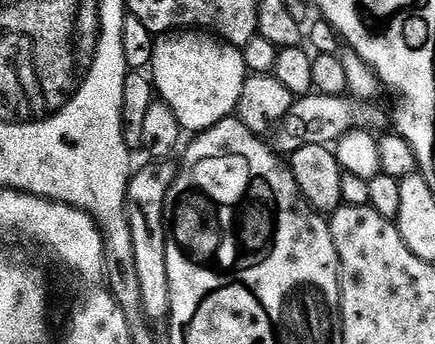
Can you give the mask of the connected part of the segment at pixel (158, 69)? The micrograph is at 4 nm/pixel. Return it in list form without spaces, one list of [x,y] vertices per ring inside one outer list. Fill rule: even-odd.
[[[173,31],[156,37],[150,76],[159,100],[165,101],[174,111],[174,115],[178,115],[181,130],[192,129],[193,134],[198,134],[235,114],[244,80],[250,76],[250,71],[244,62],[243,52],[237,46],[221,41],[211,32]]]

